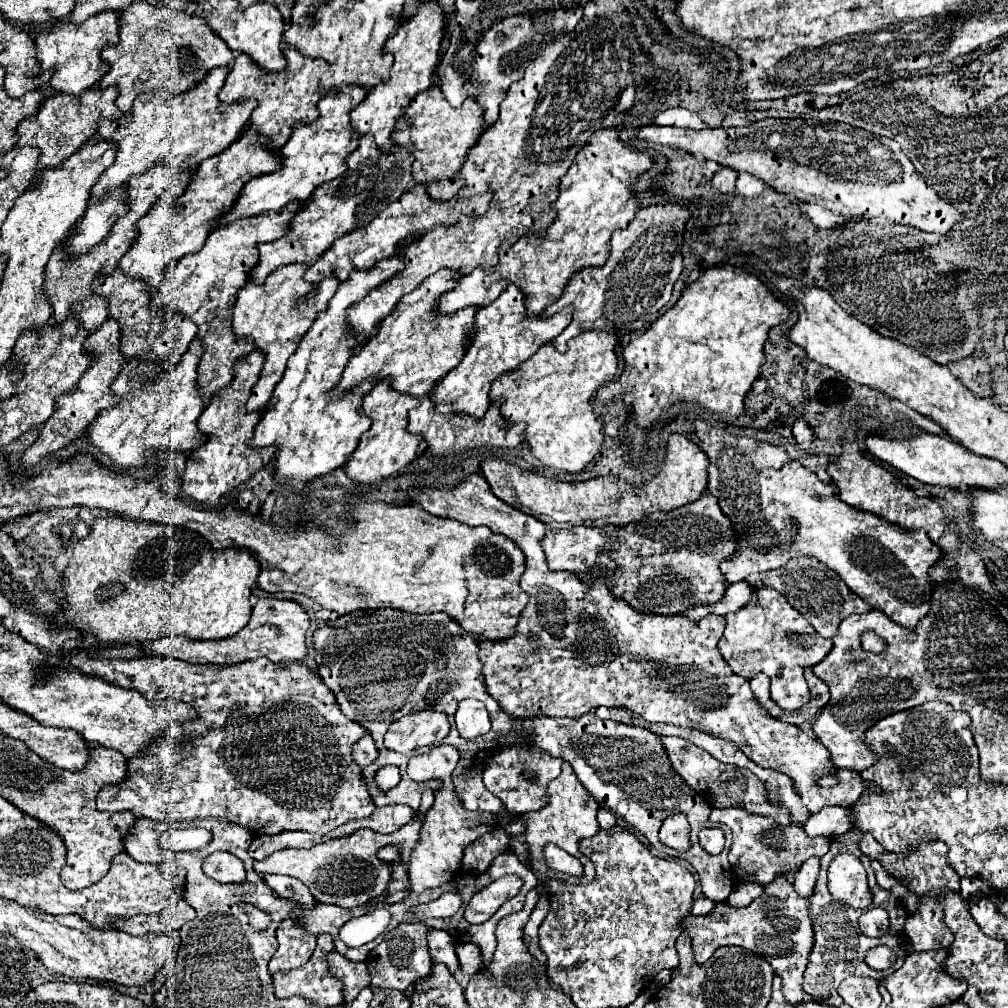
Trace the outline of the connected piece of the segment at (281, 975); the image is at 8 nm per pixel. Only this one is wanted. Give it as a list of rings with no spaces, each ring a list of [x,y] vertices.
[[[318,935],[318,947],[314,951],[314,955],[310,957],[310,961],[302,967],[296,967],[296,969],[290,969],[290,971],[276,971],[274,973],[274,993],[278,999],[282,997],[292,997],[292,995],[300,995],[300,997],[306,997],[306,999],[312,999],[314,1003],[318,1003],[320,1007],[336,1007],[340,1003],[344,1003],[344,983],[334,975],[330,973],[330,965],[328,965],[328,955],[334,953],[336,947],[334,947],[334,941],[330,935]]]

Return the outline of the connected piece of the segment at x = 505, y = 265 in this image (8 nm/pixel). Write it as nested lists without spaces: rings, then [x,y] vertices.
[[[610,127],[594,133],[590,141],[578,151],[574,163],[562,177],[560,195],[556,199],[556,217],[544,237],[532,233],[522,235],[514,245],[504,243],[494,267],[476,267],[464,275],[454,291],[445,293],[438,302],[438,313],[454,313],[468,305],[490,305],[506,287],[514,283],[526,293],[528,315],[538,315],[544,307],[554,303],[570,275],[590,265],[604,265],[610,253],[610,233],[624,229],[638,211],[636,181],[642,173],[654,167],[654,159],[640,153],[620,139],[620,131]]]

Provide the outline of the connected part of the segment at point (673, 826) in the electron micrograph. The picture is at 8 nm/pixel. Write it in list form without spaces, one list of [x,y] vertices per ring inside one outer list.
[[[670,815],[664,819],[660,829],[660,841],[674,851],[688,851],[690,849],[690,825],[684,815]]]

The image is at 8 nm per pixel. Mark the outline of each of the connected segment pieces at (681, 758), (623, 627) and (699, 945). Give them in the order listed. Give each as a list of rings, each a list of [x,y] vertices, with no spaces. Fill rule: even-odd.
[[[664,737],[664,747],[668,749],[668,757],[672,759],[672,767],[676,767],[676,773],[680,773],[682,779],[696,793],[700,793],[710,807],[718,807],[718,809],[744,807],[752,813],[774,817],[774,821],[782,827],[790,825],[790,811],[784,807],[776,807],[776,805],[768,803],[770,799],[766,793],[766,787],[754,773],[750,773],[746,769],[738,769],[738,767],[728,767],[728,765],[716,761],[712,755],[708,755],[700,747],[690,745],[690,741],[686,741],[682,737]],[[690,757],[702,757],[702,763],[690,763],[692,761]]]
[[[480,473],[466,475],[464,481],[452,487],[442,489],[410,489],[408,499],[412,503],[420,503],[420,507],[438,517],[450,517],[464,525],[486,525],[494,533],[500,533],[514,541],[526,555],[526,571],[520,577],[520,587],[530,595],[526,609],[522,611],[516,635],[506,641],[482,641],[478,659],[482,663],[482,679],[486,691],[492,699],[498,701],[500,709],[508,713],[516,725],[512,733],[500,739],[500,745],[518,745],[526,741],[524,721],[540,715],[550,717],[574,717],[586,715],[596,707],[626,707],[646,721],[652,723],[668,723],[678,727],[692,727],[714,737],[736,743],[746,757],[750,757],[756,765],[784,771],[796,785],[802,797],[802,803],[810,813],[818,813],[826,805],[842,805],[852,807],[864,791],[868,791],[868,783],[856,771],[836,771],[830,765],[828,749],[818,741],[808,737],[800,727],[790,723],[780,723],[766,715],[762,707],[756,707],[756,699],[752,699],[750,683],[744,677],[738,677],[724,663],[724,657],[718,651],[720,635],[724,633],[726,619],[724,617],[708,617],[700,623],[688,623],[688,619],[680,617],[662,617],[662,615],[640,615],[632,611],[628,603],[616,599],[608,587],[608,573],[602,569],[594,571],[594,585],[582,585],[580,579],[568,573],[552,573],[548,571],[544,551],[540,547],[540,539],[548,529],[544,523],[536,521],[532,515],[520,513],[508,503],[500,501],[492,495],[488,481]],[[824,771],[832,771],[832,775],[840,775],[840,785],[824,789],[816,787],[816,775]]]
[[[780,875],[770,885],[766,885],[762,895],[748,907],[732,909],[724,907],[724,903],[718,903],[712,915],[690,915],[688,919],[684,919],[682,927],[692,935],[692,949],[698,963],[706,963],[706,959],[710,959],[710,955],[722,945],[740,945],[744,949],[750,949],[764,961],[768,961],[774,973],[782,977],[782,993],[786,1001],[790,1005],[798,1005],[810,1001],[810,995],[802,989],[802,973],[808,965],[808,957],[814,945],[814,931],[808,909],[810,899],[800,897],[788,877]]]

